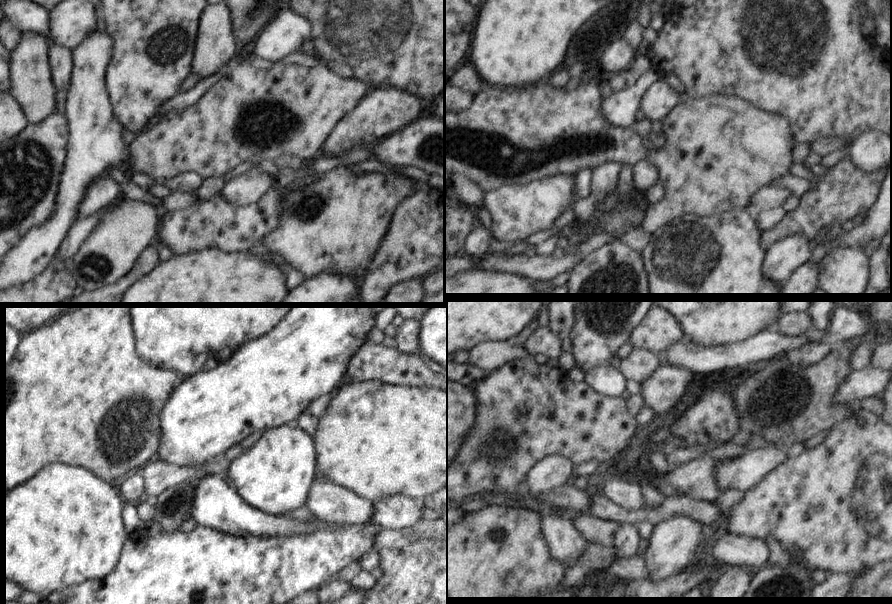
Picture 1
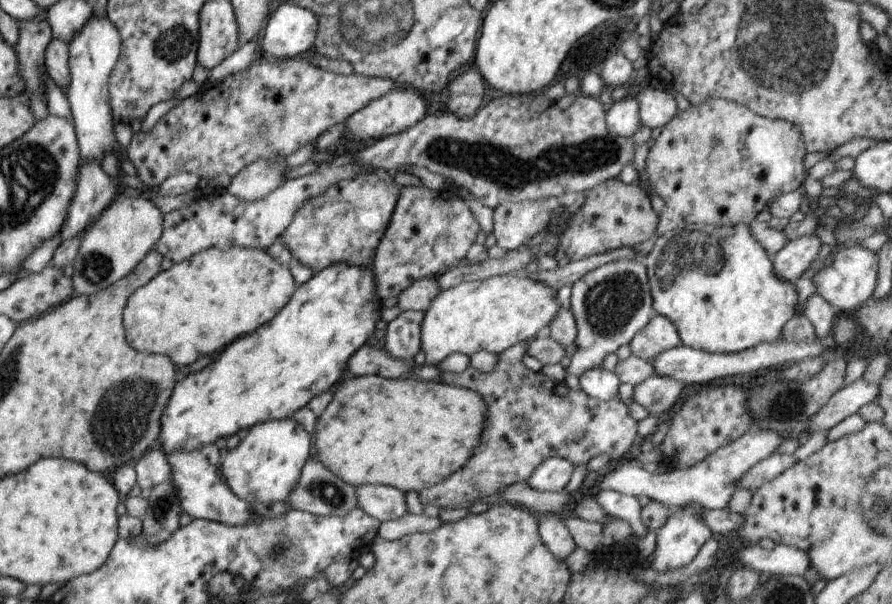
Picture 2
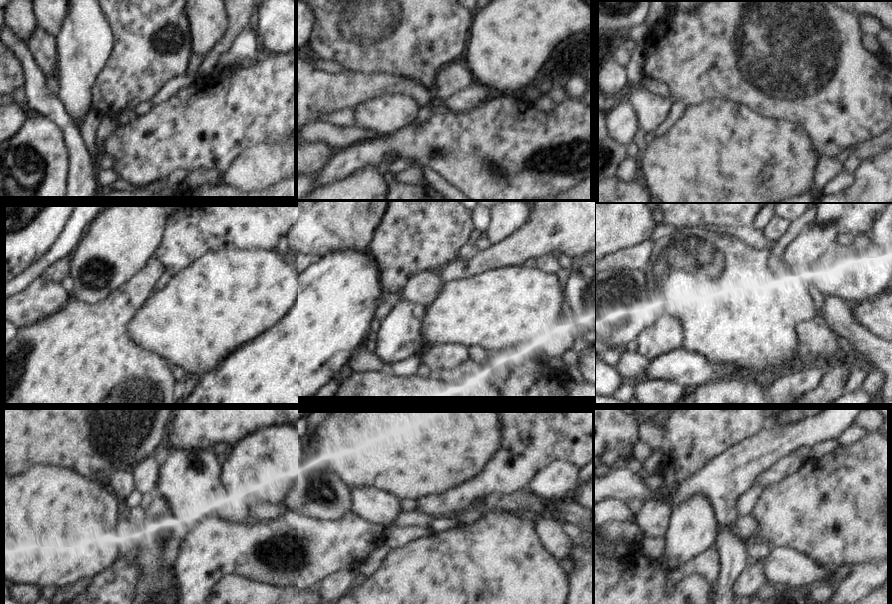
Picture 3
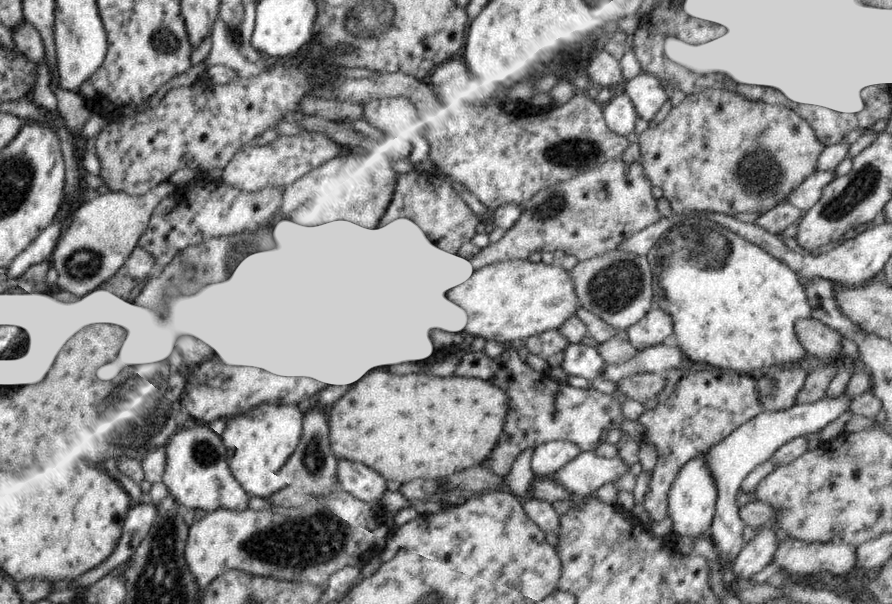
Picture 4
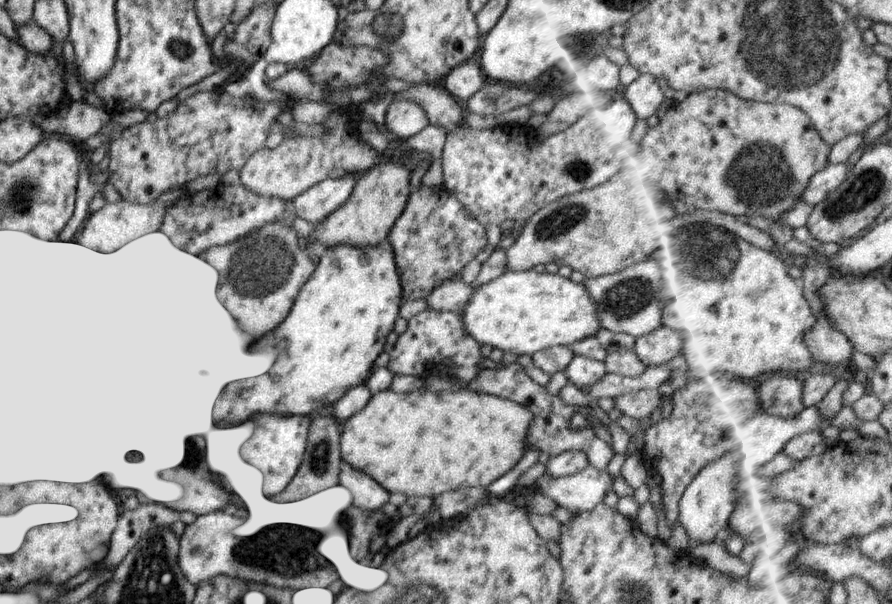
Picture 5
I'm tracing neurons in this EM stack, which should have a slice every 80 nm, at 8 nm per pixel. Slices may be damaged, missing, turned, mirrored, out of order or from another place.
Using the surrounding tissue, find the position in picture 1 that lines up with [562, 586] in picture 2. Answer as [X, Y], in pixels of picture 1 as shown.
[563, 579]

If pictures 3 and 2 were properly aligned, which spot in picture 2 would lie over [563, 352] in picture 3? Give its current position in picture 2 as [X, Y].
[559, 361]

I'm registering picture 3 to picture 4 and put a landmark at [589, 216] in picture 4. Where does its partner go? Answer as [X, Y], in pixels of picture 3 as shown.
[586, 219]

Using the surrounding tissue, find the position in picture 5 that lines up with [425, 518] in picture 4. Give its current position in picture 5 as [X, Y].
[431, 533]

